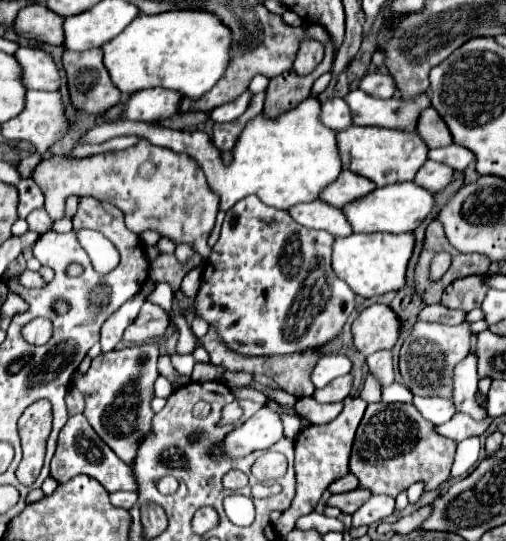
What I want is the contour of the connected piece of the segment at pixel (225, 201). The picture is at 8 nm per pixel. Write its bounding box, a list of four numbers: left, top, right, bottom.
[80,98,340,210]

